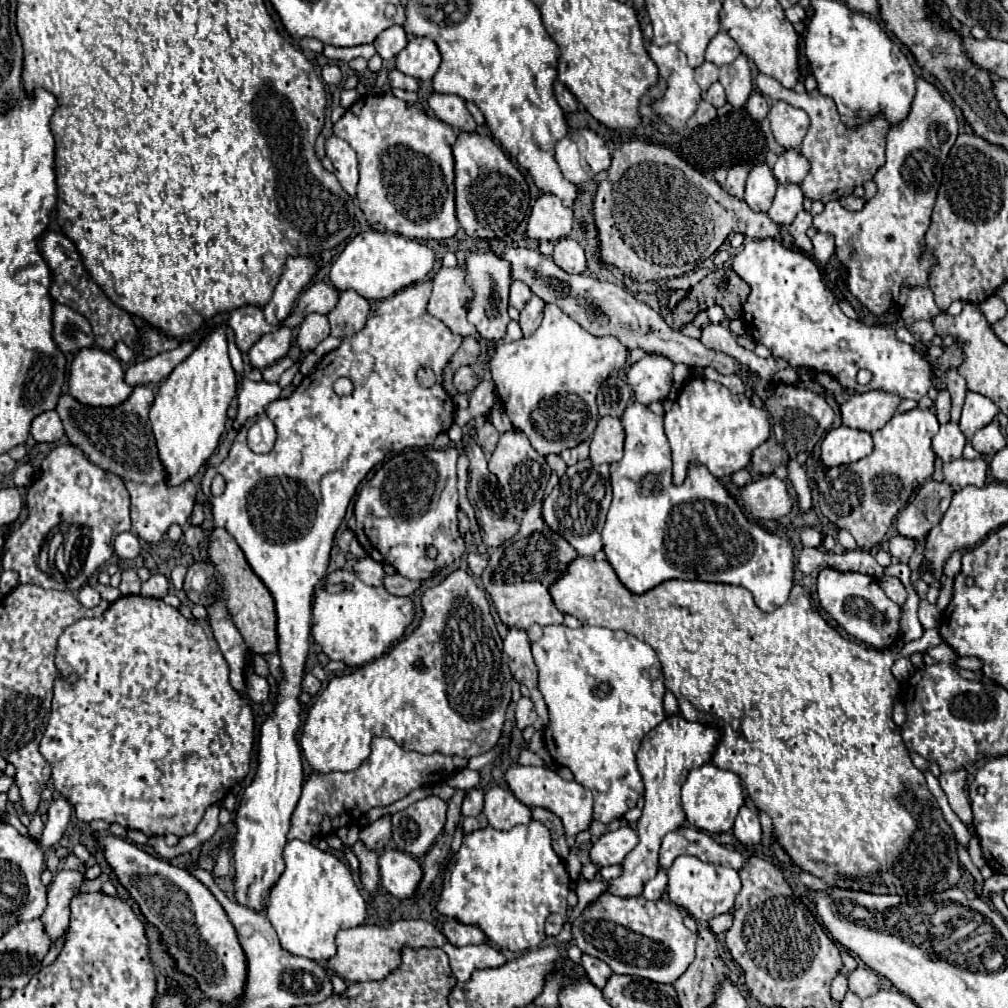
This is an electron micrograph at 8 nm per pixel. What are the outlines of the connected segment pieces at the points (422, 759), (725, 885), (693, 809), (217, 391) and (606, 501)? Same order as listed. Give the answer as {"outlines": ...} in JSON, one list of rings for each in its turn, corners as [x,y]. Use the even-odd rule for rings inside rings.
{"outlines":[[[[372,737],[370,749],[372,749],[370,757],[354,771],[348,773],[332,771],[326,775],[308,773],[302,787],[302,797],[290,819],[290,833],[288,833],[290,841],[292,839],[312,841],[318,835],[336,833],[345,825],[350,826],[354,821],[358,821],[372,807],[392,805],[394,801],[406,797],[410,791],[430,783],[442,783],[454,771],[466,767],[464,759],[460,761],[458,757],[444,757],[440,753],[422,755],[416,751],[404,751],[388,737]]],[[[682,855],[674,861],[674,865],[668,869],[668,897],[674,905],[682,907],[690,917],[694,917],[700,923],[708,923],[712,917],[728,913],[734,905],[734,897],[740,891],[740,877],[738,871],[714,863],[704,863],[696,857]]],[[[706,763],[688,773],[688,779],[682,785],[682,805],[686,811],[686,819],[692,827],[708,831],[712,835],[726,833],[732,829],[738,809],[744,805],[744,787],[736,773],[718,769],[712,763]]],[[[222,325],[210,329],[196,349],[174,367],[150,409],[150,423],[160,459],[170,485],[180,485],[198,473],[220,443],[226,425],[226,409],[236,397],[236,373],[228,357],[228,341]]],[[[590,459],[580,461],[560,477],[560,485],[546,497],[542,517],[552,531],[562,535],[582,557],[592,557],[602,549],[600,533],[612,501],[608,465],[594,465]]]]}

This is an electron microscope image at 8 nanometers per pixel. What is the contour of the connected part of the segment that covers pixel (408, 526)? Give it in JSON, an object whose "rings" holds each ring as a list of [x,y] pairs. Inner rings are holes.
{"rings":[[[450,447],[450,449],[408,449],[404,453],[394,455],[392,459],[384,461],[382,467],[374,473],[370,481],[364,483],[356,497],[354,515],[356,515],[356,537],[360,545],[366,549],[366,553],[378,561],[392,565],[396,573],[400,573],[406,579],[416,581],[428,581],[434,577],[436,569],[444,569],[450,563],[454,563],[464,551],[466,543],[464,537],[458,531],[458,491],[456,491],[456,459],[462,453],[462,447]],[[434,545],[438,549],[436,559],[426,557],[426,547]]]}

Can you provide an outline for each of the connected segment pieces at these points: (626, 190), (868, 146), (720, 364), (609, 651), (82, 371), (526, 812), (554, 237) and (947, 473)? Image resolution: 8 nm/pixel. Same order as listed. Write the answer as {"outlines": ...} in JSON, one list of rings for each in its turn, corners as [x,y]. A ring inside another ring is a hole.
{"outlines":[[[[632,139],[612,153],[608,177],[600,181],[594,197],[594,219],[602,243],[600,259],[616,265],[636,281],[662,281],[680,277],[712,257],[732,231],[752,239],[778,237],[780,227],[766,213],[752,211],[742,199],[728,195],[710,175],[704,175],[680,159],[674,151]]],[[[758,73],[754,77],[756,89],[770,97],[772,101],[786,101],[794,107],[804,109],[810,115],[810,129],[802,141],[800,153],[810,161],[810,173],[802,181],[802,191],[806,199],[812,201],[836,201],[852,193],[854,185],[864,185],[864,181],[870,181],[874,173],[884,165],[884,147],[886,147],[886,133],[888,133],[888,121],[884,117],[876,117],[862,127],[850,131],[840,121],[836,105],[830,97],[822,95],[818,89],[798,95],[792,89],[782,87],[774,77],[768,77],[764,73]]],[[[524,247],[506,249],[502,257],[512,263],[512,279],[524,281],[530,291],[544,303],[558,305],[568,317],[574,317],[574,321],[578,321],[578,325],[582,325],[582,329],[586,329],[594,337],[612,335],[618,337],[618,341],[630,351],[640,347],[646,353],[664,355],[672,363],[684,363],[688,367],[714,367],[722,375],[740,375],[740,363],[734,357],[708,349],[700,343],[700,339],[686,337],[680,331],[668,327],[658,311],[654,311],[648,303],[636,299],[632,293],[618,285],[602,283],[590,275],[570,275],[562,271],[552,259],[544,257],[540,251],[530,251]]],[[[548,625],[544,627],[540,641],[532,643],[532,655],[540,675],[538,687],[550,715],[544,729],[544,743],[552,759],[558,765],[568,767],[574,773],[576,783],[592,791],[596,821],[610,823],[624,817],[628,809],[636,807],[636,801],[644,793],[642,777],[636,767],[636,751],[640,749],[642,737],[666,717],[662,705],[666,687],[654,649],[626,631],[612,631],[592,625],[582,625],[578,629]]],[[[86,347],[86,349],[80,349],[78,353],[74,353],[74,359],[70,363],[68,393],[84,405],[114,407],[114,405],[120,405],[122,401],[126,401],[126,397],[132,393],[132,387],[124,381],[124,369],[116,355],[112,355],[110,351],[104,351],[100,347]]],[[[492,787],[484,795],[484,811],[488,819],[488,825],[498,831],[510,831],[516,825],[530,823],[530,809],[520,803],[512,791],[506,791],[502,787]]],[[[542,195],[530,211],[526,235],[538,241],[558,241],[570,235],[572,221],[572,207],[566,207],[556,195]]],[[[954,459],[950,463],[944,463],[944,481],[954,489],[960,491],[966,485],[974,487],[984,487],[986,485],[986,461],[984,459]]]]}

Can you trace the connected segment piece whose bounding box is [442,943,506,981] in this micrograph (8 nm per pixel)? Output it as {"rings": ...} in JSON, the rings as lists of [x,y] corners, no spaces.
{"rings":[[[446,943],[442,949],[448,953],[450,967],[458,981],[468,981],[474,969],[488,969],[506,963],[506,957],[494,945],[456,947],[452,943]]]}

